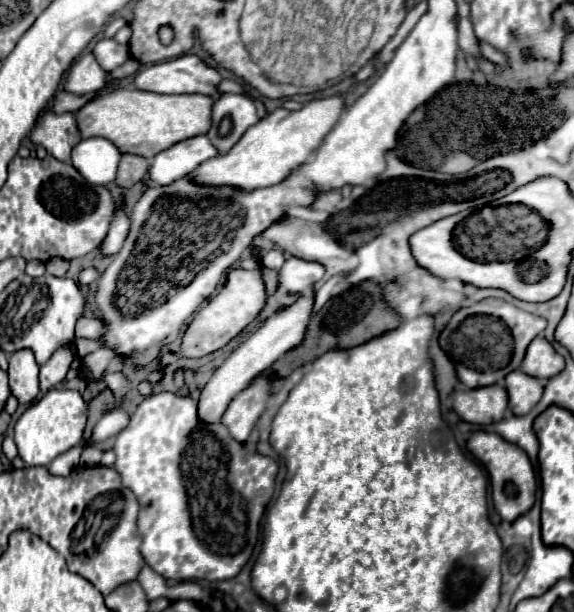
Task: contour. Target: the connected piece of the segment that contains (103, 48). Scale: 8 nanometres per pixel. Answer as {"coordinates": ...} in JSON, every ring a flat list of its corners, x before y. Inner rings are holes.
{"coordinates":[[101,39,95,47,93,53,103,67,103,71,113,71,115,67,123,65,131,55,129,55,129,45,121,45,115,39]]}

